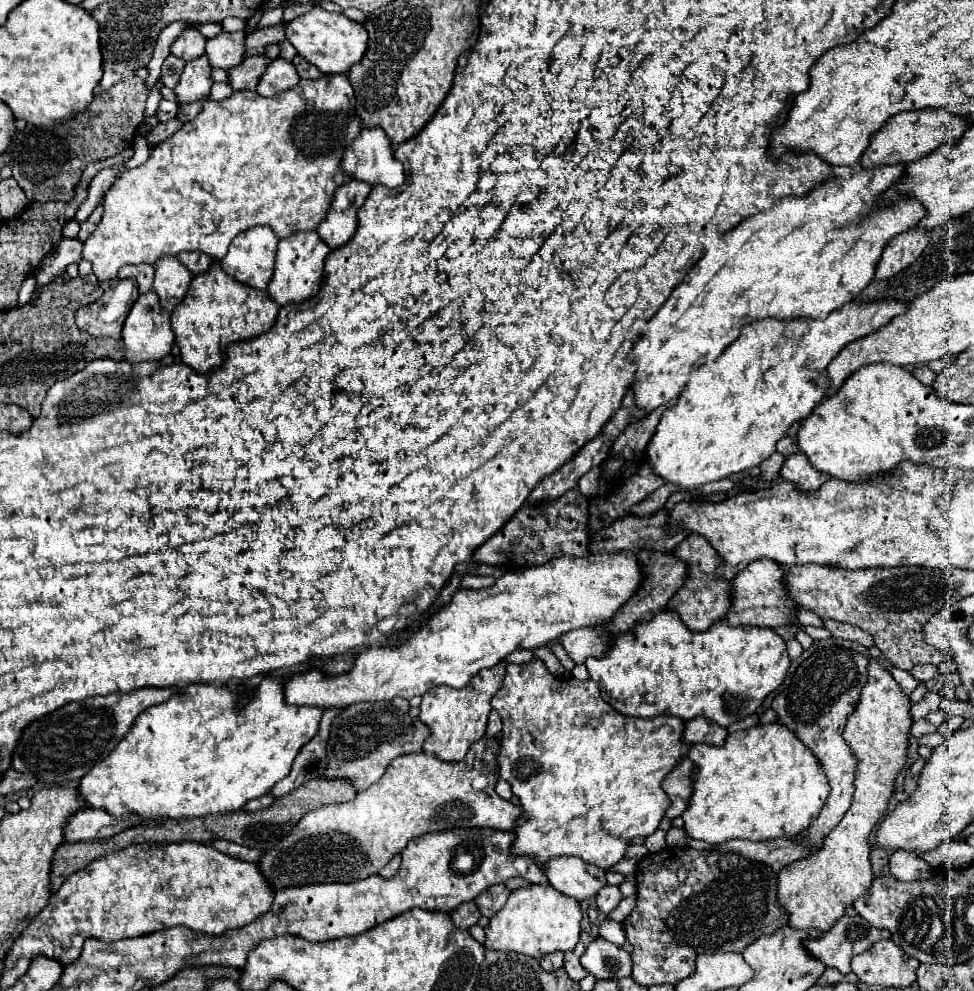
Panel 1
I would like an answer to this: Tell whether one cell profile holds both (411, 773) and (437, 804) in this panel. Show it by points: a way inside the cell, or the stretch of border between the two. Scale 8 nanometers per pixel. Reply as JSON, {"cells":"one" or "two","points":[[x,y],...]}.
{"cells":"one","points":[[426,786]]}

